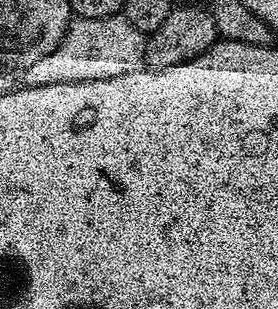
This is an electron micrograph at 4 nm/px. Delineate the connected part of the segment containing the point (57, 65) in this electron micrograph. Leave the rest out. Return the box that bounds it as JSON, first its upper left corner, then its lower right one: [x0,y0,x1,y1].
[24,16,146,86]

